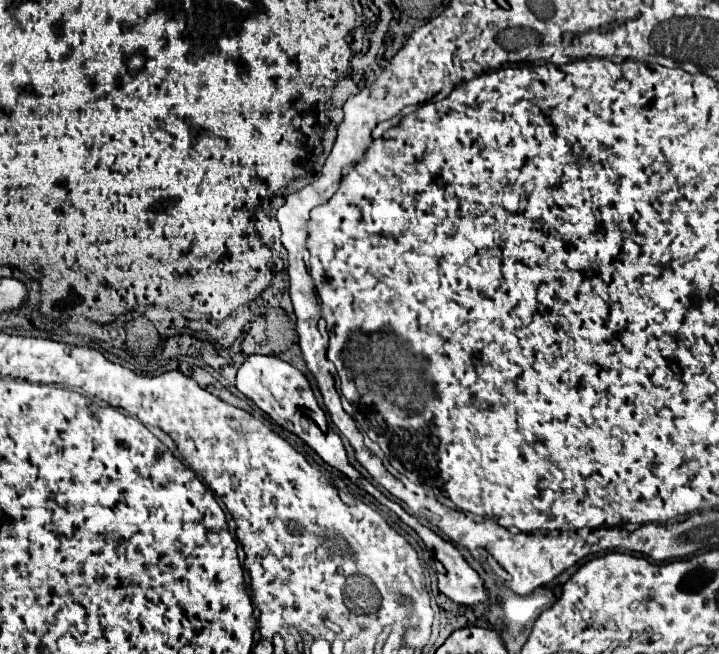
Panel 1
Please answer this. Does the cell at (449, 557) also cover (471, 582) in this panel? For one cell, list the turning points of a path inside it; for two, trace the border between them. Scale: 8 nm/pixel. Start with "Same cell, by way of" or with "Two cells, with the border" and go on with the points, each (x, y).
Same cell, by way of (457, 568)

